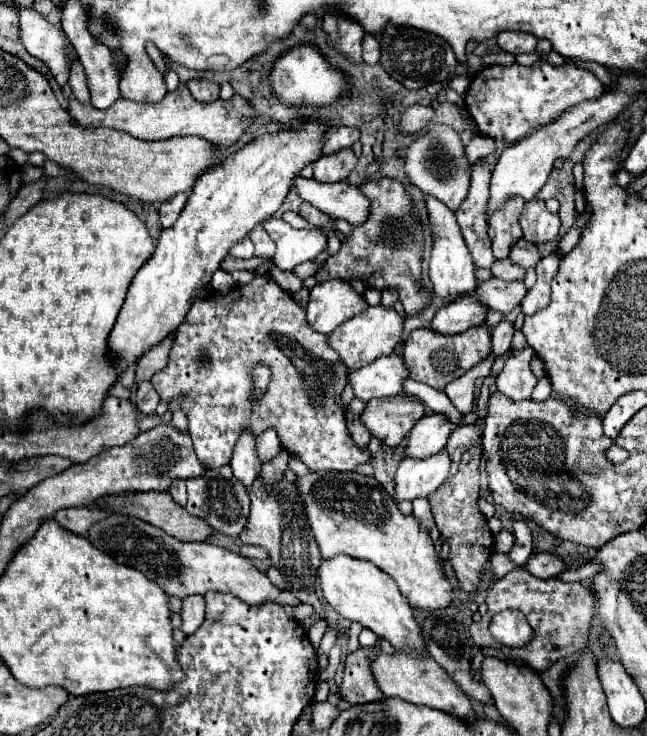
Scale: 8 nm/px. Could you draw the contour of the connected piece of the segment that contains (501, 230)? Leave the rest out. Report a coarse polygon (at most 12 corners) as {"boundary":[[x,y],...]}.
{"boundary":[[521,197],[489,219],[495,259],[507,257],[521,237]]}

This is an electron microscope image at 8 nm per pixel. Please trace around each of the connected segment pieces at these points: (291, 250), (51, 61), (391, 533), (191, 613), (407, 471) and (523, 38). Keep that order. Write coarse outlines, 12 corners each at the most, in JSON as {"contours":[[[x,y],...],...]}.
{"contours":[[[283,219],[263,227],[277,245],[273,265],[291,271],[327,245],[319,229],[293,229]],[[17,8],[20,39],[57,83],[69,79],[59,27],[31,8]],[[289,469],[321,557],[367,559],[411,607],[453,599],[429,531],[359,473]],[[203,595],[183,599],[181,631],[193,633],[205,619]],[[445,451],[425,461],[403,459],[395,499],[429,497],[447,479]],[[501,31],[497,43],[507,53],[535,51],[537,37]]]}

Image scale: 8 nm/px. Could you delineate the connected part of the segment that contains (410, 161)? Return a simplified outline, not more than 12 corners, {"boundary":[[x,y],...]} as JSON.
{"boundary":[[433,125],[409,145],[405,173],[453,211],[469,191],[463,143]]}

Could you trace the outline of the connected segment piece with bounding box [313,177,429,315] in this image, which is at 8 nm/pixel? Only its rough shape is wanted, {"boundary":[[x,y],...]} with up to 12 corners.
{"boundary":[[367,181],[367,221],[319,265],[317,283],[391,287],[405,313],[421,291],[421,221],[399,181]]}

